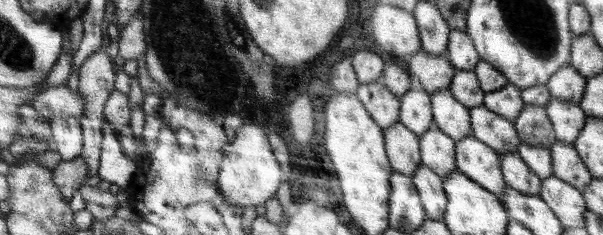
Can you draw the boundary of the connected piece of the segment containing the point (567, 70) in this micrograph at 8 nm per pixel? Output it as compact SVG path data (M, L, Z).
M565 64L547 82L548 90L553 98L567 100L568 102L581 103L587 78L578 74L570 64Z

